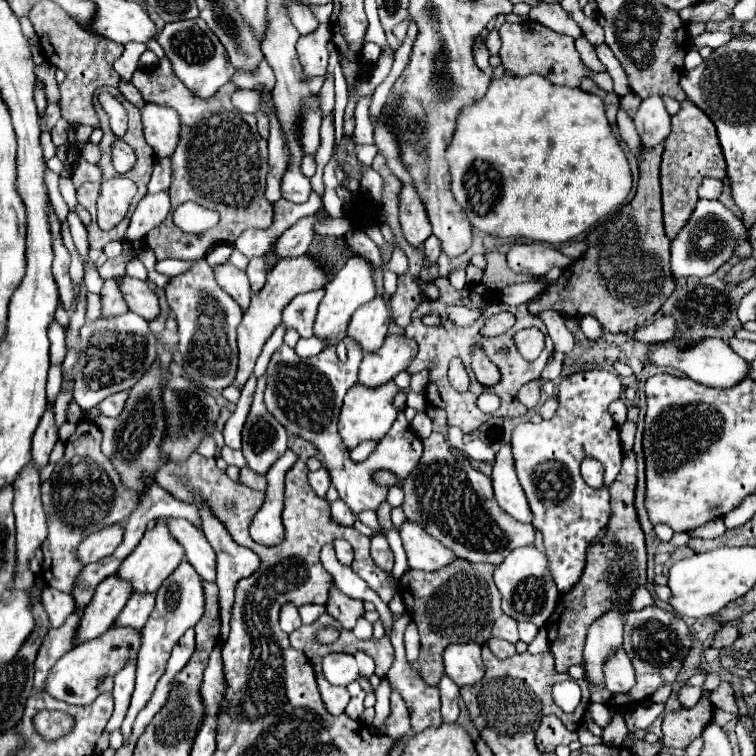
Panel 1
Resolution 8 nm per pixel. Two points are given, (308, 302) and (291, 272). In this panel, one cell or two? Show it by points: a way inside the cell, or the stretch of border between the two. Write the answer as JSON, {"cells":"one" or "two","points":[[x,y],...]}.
{"cells":"two","points":[[281,326],[282,313],[286,305],[296,295],[325,288]]}

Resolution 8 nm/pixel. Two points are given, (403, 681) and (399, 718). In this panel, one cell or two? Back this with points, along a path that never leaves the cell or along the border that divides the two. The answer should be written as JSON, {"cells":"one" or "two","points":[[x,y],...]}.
{"cells":"two","points":[[393,690],[396,690],[398,693],[400,693],[402,699],[404,700],[404,703],[406,704],[406,707],[408,707],[413,734]]}

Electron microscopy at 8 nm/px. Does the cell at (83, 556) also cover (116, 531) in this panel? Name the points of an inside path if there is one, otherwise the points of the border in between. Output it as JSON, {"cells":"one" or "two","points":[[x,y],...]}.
{"cells":"one","points":[[85,551]]}

